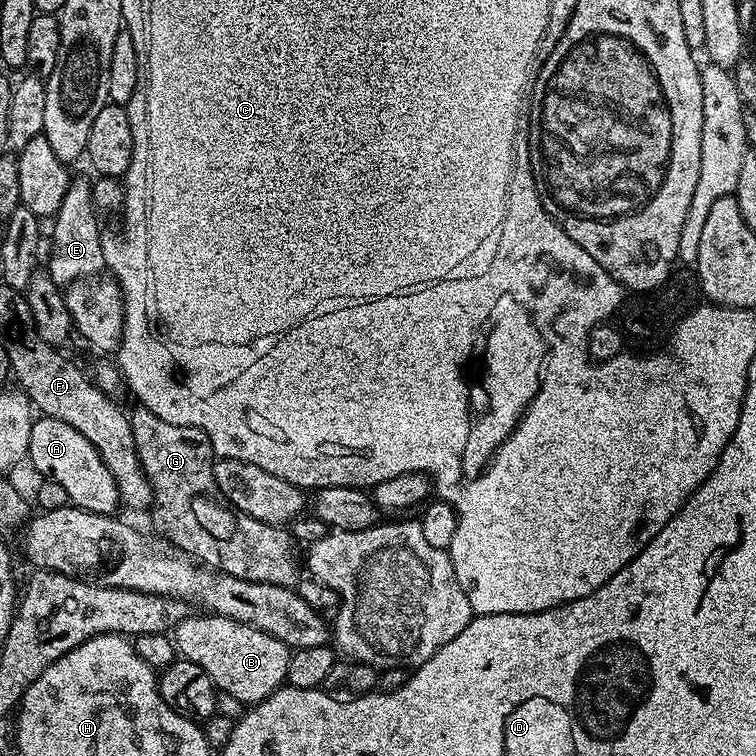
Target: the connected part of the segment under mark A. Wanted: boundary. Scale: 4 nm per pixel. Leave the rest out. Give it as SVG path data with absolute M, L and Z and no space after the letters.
M45 415L33 419L26 460L41 472L44 480L53 480L66 490L69 505L103 516L117 511L115 508L120 504L120 495L114 474L110 474L90 438L78 434L74 426L66 426L66 422L58 422L58 418Z

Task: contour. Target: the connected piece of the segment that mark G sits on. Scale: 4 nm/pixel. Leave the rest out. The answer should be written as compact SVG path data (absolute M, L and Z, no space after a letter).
M140 406L137 409L137 412L133 411L130 416L134 430L134 446L142 470L152 484L154 507L150 515L160 531L157 533L181 552L195 558L201 565L223 575L287 588L299 585L302 579L302 556L301 553L300 556L296 553L296 539L287 527L258 522L232 507L228 499L220 495L214 478L214 453L208 435L186 424L166 422L146 407Z

